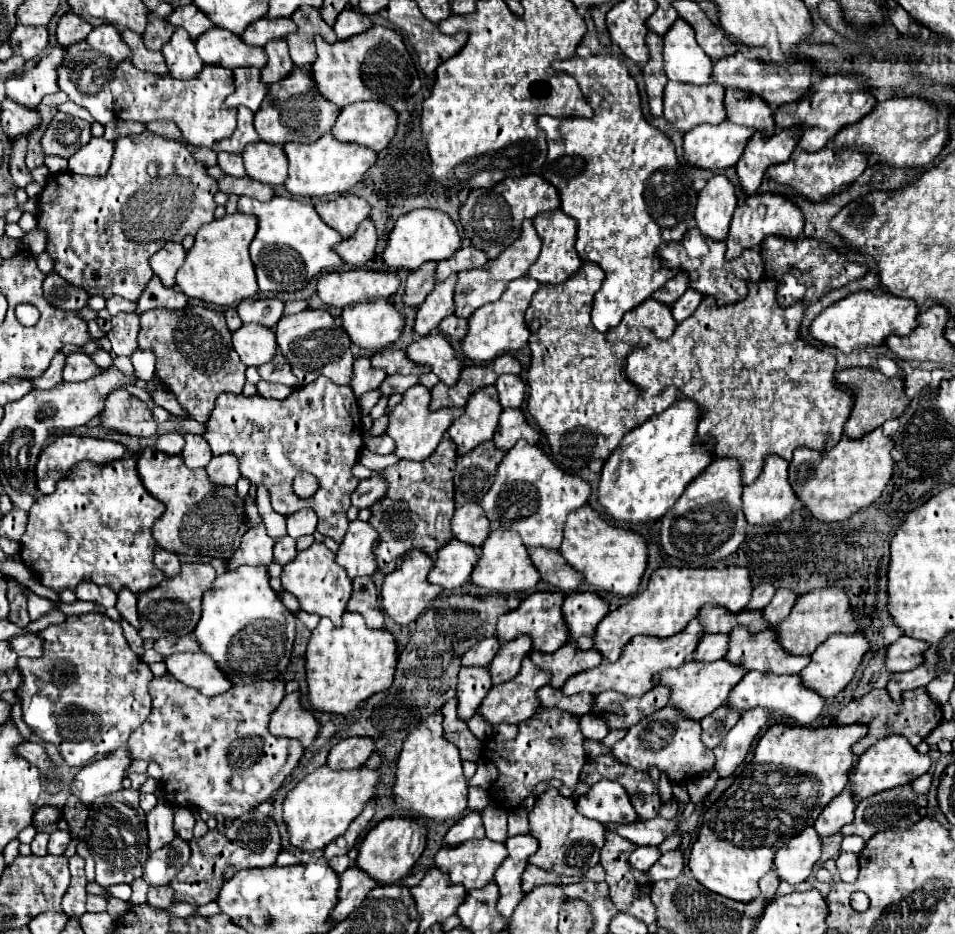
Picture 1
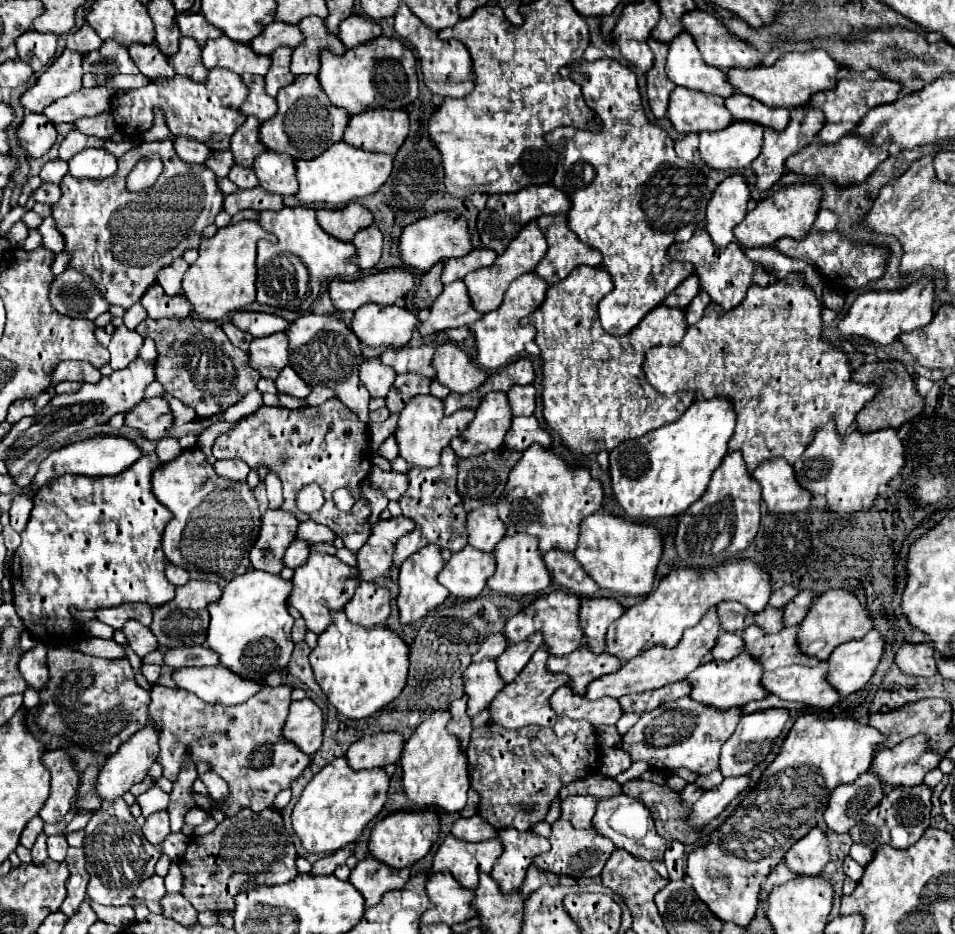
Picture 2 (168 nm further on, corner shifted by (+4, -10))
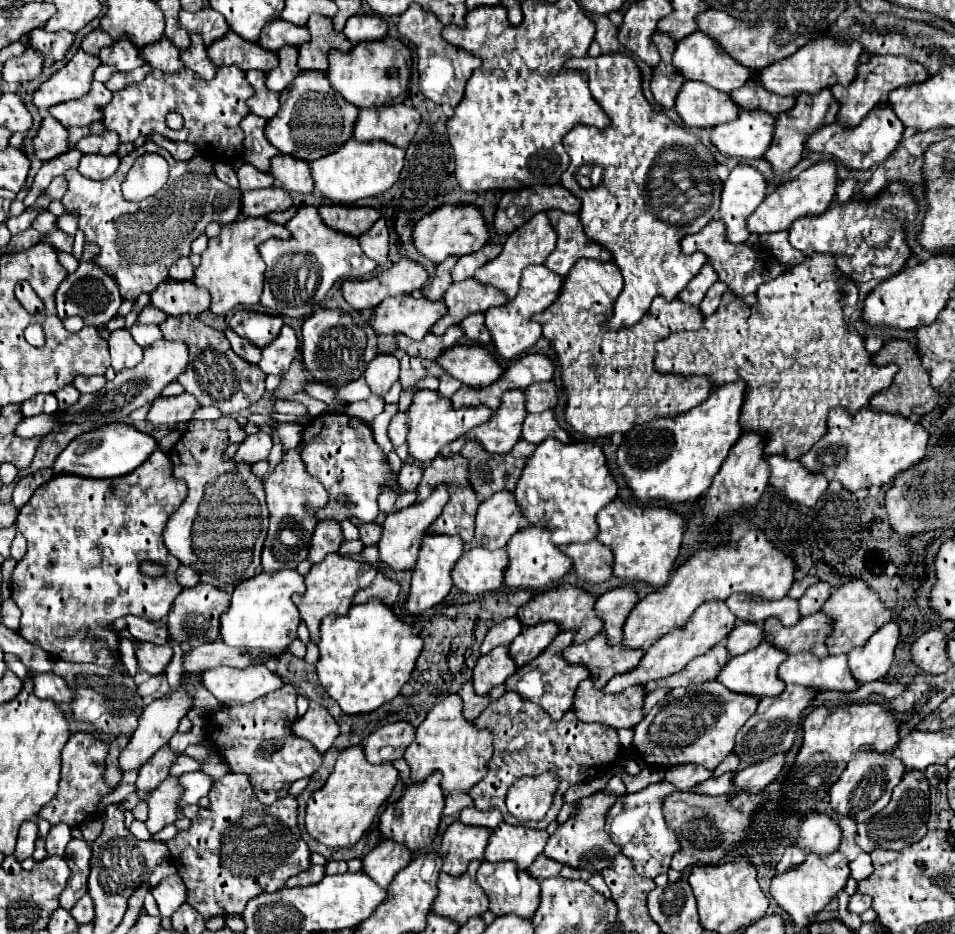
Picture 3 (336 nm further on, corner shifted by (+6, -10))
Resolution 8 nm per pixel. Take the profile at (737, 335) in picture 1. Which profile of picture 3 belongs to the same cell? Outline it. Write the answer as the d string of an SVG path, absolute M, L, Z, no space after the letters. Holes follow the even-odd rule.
M814 253L804 263L794 265L780 277L760 285L754 305L742 303L734 297L734 293L724 293L720 307L704 319L704 325L698 331L675 333L656 343L656 371L676 377L702 375L708 377L714 387L718 387L738 381L740 369L750 369L750 381L746 383L740 413L742 431L754 431L764 437L764 455L778 453L788 459L800 459L804 451L824 437L826 417L832 407L844 407L852 415L868 405L872 395L886 389L896 375L896 365L872 365L862 337L852 335L846 329L836 279L838 273L832 255Z

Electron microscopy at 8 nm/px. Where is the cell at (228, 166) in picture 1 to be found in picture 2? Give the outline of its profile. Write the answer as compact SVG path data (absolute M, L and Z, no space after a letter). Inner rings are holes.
M234 165L228 177L230 177L230 181L234 181L240 189L250 189L250 187L258 185L258 177L254 175L254 169L248 169L248 167Z

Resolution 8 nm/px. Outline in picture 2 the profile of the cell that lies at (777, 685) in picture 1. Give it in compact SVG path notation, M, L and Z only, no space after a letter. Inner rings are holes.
M820 661L816 667L790 665L778 671L764 673L764 687L786 701L802 701L812 709L830 709L840 701L838 691L826 679L828 663Z

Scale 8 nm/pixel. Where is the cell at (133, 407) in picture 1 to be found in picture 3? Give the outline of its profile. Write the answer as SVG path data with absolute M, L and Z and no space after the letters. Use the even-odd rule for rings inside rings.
M182 393L176 397L158 397L146 415L146 421L154 429L174 429L180 421L190 421L194 409L198 409L196 399L192 395Z

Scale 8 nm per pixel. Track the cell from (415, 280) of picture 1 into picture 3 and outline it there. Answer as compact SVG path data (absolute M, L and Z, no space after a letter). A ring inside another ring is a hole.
M448 257L448 259L444 259L444 261L436 267L436 275L434 275L434 279L430 281L428 289L424 291L426 299L430 299L430 301L440 301L440 299L444 297L444 291L446 291L446 289L450 287L450 283L452 283L450 271L452 271L454 263L456 263L456 257Z

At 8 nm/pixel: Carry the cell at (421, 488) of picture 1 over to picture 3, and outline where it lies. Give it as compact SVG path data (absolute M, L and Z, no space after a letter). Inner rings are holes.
M450 455L450 457L436 457L430 463L430 467L424 469L422 481L420 481L418 489L416 489L416 493L418 493L416 503L428 499L430 493L438 485L446 485L448 495L450 495L450 499L448 499L442 515L428 527L426 535L436 535L436 533L438 535L458 535L464 543L472 541L472 537L474 537L474 515L476 515L476 509L478 509L480 503L478 503L476 495L474 495L474 491L472 491L472 487L468 483L468 479L466 479L466 465L468 465L468 461L462 455Z

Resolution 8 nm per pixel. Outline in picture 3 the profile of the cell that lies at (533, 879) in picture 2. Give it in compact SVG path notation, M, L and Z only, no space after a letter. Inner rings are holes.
M538 855L536 861L530 865L528 873L534 879L542 881L542 879L548 879L548 877L560 877L562 875L562 867L564 867L562 863L552 863L552 859L548 859L546 855Z

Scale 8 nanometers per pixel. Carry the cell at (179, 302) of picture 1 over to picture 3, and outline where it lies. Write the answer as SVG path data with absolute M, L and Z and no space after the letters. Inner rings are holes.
M192 281L188 283L160 283L154 293L150 293L150 305L168 313L168 315L192 315L208 309L208 293L200 287L196 287Z

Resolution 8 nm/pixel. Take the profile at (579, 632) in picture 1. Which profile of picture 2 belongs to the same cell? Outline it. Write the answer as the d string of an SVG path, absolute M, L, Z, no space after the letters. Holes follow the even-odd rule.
M584 599L580 609L580 619L586 625L586 637L588 647L596 655L600 655L606 649L606 629L612 621L616 621L624 613L624 607L616 599Z

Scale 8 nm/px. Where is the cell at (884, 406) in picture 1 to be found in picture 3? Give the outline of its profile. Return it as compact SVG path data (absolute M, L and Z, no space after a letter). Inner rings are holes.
M890 341L886 343L876 355L884 355L884 357L894 357L896 365L904 365L904 369L900 369L892 381L892 385L888 389L884 389L882 393L878 393L874 397L874 403L880 405L870 405L872 411L882 411L882 413L890 413L890 415L904 415L906 419L912 417L922 417L926 413L930 413L934 409L934 405L938 403L938 393L930 387L930 375L928 369L924 369L924 365L920 363L918 351L912 349L908 345L908 341Z

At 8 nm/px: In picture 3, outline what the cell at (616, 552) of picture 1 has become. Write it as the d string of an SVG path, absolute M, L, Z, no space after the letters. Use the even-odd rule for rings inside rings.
M612 501L598 513L598 535L596 539L612 551L612 575L630 583L648 583L662 587L668 581L672 563L678 555L684 519L664 507L624 507L622 501Z

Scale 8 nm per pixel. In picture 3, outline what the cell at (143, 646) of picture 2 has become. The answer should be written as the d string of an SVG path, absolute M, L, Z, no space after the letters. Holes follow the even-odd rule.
M134 641L134 651L136 651L140 669L148 671L150 675L160 675L172 659L170 643L156 645L156 643L148 643L148 641Z

